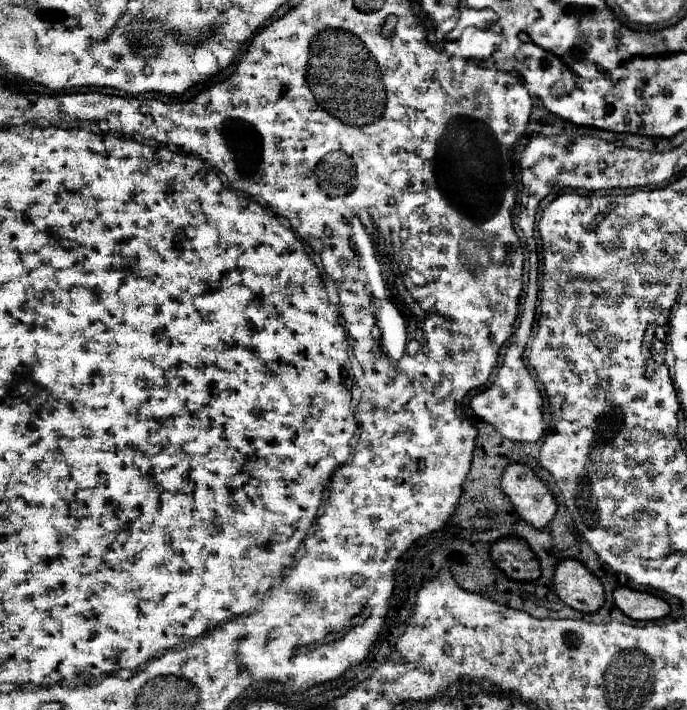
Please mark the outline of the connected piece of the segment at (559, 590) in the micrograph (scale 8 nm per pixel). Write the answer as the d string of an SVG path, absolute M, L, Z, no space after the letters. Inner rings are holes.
M566 558L556 564L554 590L564 604L580 612L596 612L604 604L602 582L578 560Z

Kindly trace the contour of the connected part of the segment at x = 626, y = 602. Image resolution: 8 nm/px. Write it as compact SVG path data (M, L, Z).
M626 586L614 590L614 602L628 618L634 620L658 620L670 612L670 606L662 598Z

